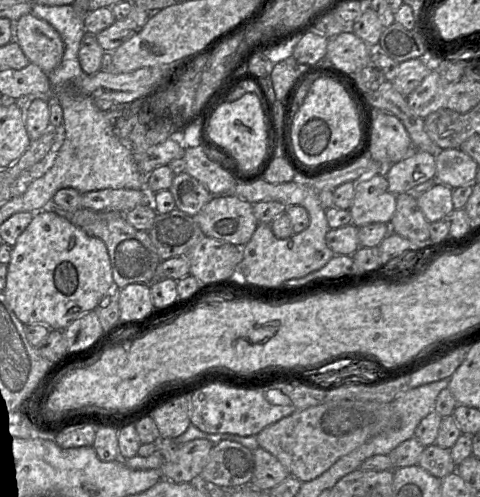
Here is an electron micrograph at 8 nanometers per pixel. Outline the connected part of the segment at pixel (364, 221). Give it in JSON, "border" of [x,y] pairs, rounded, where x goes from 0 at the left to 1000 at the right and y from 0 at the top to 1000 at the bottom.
{"border":[[[800,342],[742,366],[727,421],[735,453],[754,457],[781,447],[810,451],[823,421],[825,392],[813,384]]]}

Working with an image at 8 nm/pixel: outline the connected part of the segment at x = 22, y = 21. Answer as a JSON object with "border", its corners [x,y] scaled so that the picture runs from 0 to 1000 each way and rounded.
{"border":[[[58,26],[29,46],[29,80],[52,113],[94,147],[115,141],[133,111],[123,64],[98,42]]]}

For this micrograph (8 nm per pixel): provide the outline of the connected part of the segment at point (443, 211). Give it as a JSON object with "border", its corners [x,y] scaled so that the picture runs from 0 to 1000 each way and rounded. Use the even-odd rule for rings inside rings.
{"border":[[[910,366],[869,396],[871,414],[896,449],[931,439],[946,423],[942,382],[935,374]]]}

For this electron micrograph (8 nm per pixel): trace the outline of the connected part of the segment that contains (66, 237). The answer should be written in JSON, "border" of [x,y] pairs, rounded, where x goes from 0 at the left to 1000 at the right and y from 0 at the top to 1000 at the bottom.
{"border":[[[106,421],[71,429],[52,465],[25,499],[8,596],[17,616],[52,658],[90,654],[135,664],[150,648],[196,626],[229,579],[242,577],[219,489],[146,449]]]}

